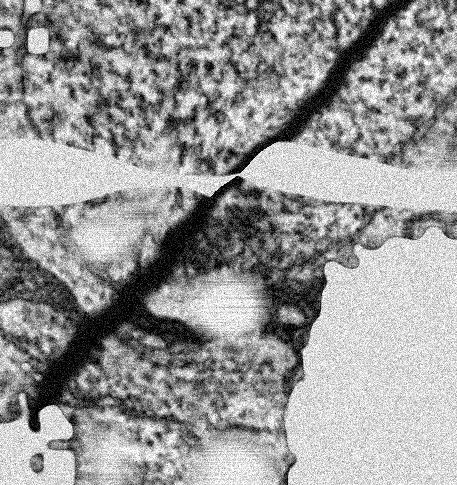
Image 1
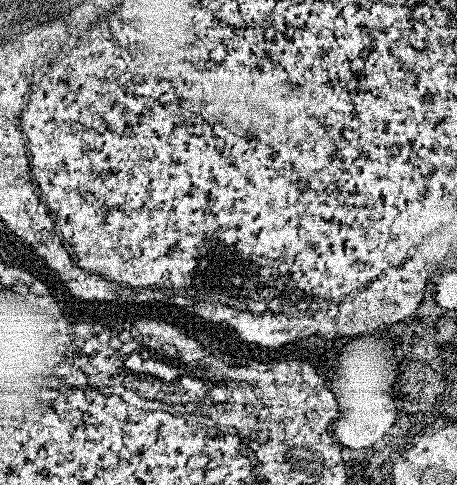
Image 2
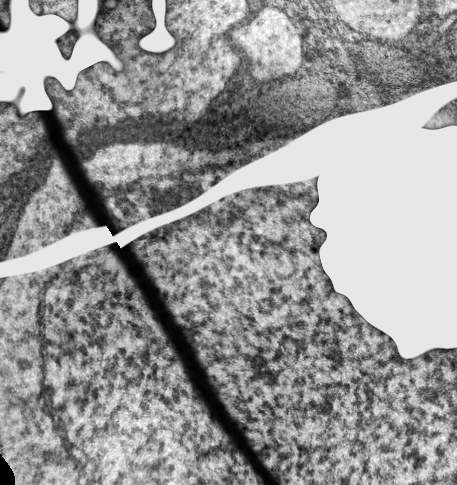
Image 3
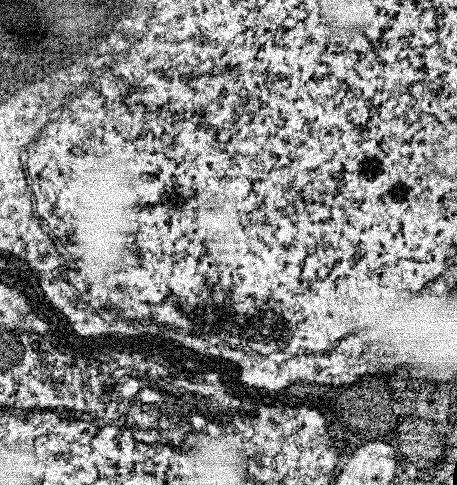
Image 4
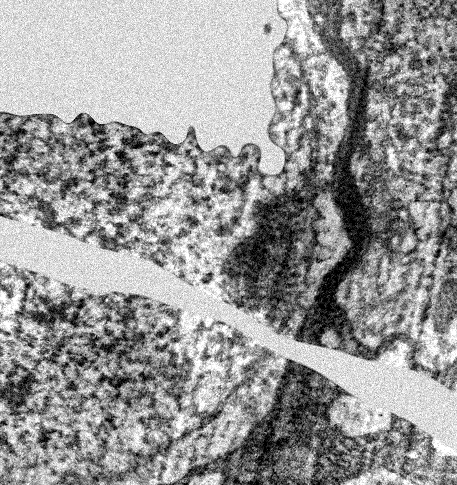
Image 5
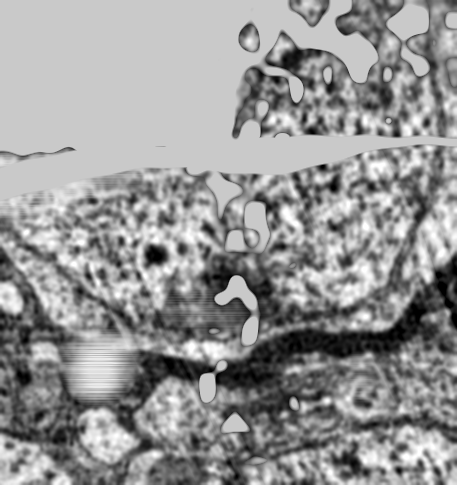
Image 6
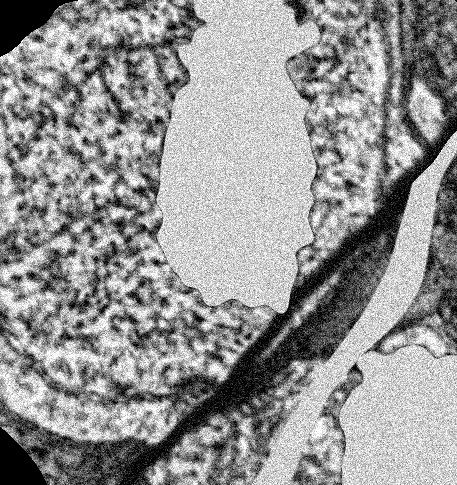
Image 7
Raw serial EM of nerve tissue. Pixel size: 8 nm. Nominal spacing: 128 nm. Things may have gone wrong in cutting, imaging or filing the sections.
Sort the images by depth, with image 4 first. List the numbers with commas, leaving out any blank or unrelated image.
4, 2, 6, 5, 1, 3, 7

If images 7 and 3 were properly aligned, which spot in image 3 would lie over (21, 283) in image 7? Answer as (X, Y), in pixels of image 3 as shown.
(89, 399)

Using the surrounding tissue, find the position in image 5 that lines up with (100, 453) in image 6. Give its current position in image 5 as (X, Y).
(375, 436)

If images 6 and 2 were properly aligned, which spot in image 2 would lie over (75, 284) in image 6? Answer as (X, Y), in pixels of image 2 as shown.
(382, 273)

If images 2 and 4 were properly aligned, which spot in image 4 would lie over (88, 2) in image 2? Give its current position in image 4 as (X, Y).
(85, 44)

